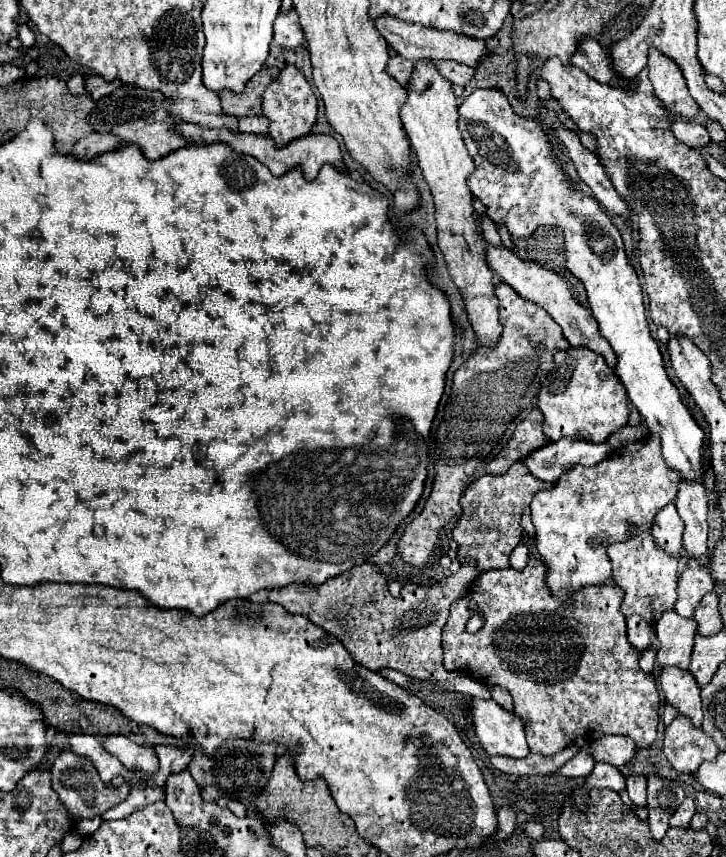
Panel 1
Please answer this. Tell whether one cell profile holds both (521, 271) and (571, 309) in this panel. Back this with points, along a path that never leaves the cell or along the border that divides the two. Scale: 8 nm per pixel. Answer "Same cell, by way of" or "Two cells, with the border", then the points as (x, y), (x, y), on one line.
Same cell, by way of (550, 288)

